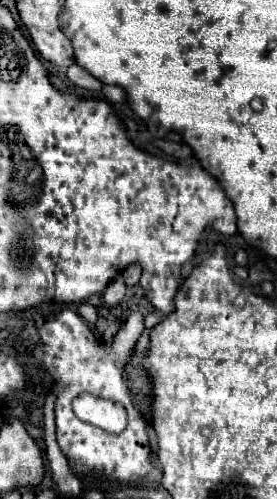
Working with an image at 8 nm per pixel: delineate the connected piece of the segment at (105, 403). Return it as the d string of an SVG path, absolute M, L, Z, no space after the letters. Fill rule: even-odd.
M93 396L77 398L75 402L77 416L109 434L119 434L127 426L127 412L115 400L101 400Z

